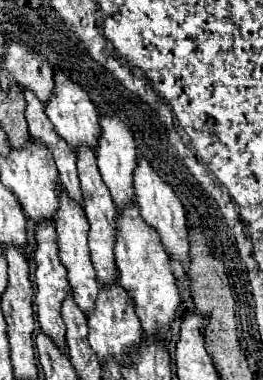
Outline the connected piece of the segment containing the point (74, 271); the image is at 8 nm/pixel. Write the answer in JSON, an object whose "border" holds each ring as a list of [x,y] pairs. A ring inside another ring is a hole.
{"border":[[[57,185],[57,195],[61,195],[61,207],[57,207],[57,245],[59,245],[59,255],[61,255],[61,263],[67,269],[67,279],[75,291],[75,303],[81,307],[81,311],[91,311],[99,293],[99,283],[97,283],[97,275],[93,271],[93,265],[89,263],[89,247],[87,247],[87,233],[89,233],[89,223],[85,217],[83,207],[77,207],[77,203],[73,203],[67,195],[65,189]]]}

